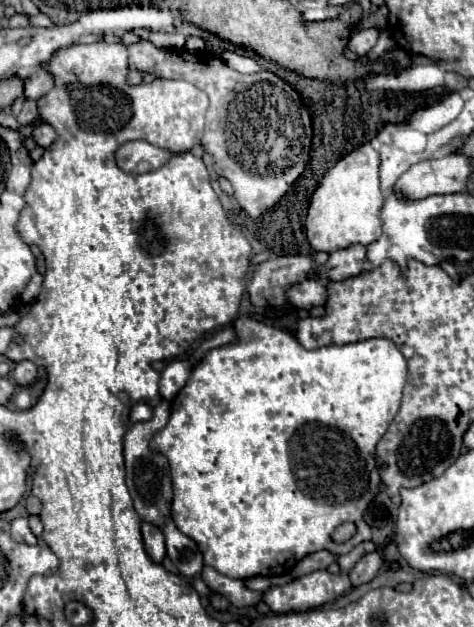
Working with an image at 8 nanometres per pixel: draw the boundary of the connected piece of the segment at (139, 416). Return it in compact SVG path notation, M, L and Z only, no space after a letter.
M136 403L136 405L132 407L132 411L130 411L130 421L132 421L132 423L148 421L148 419L152 417L152 413L154 413L152 405L148 405L148 403Z

